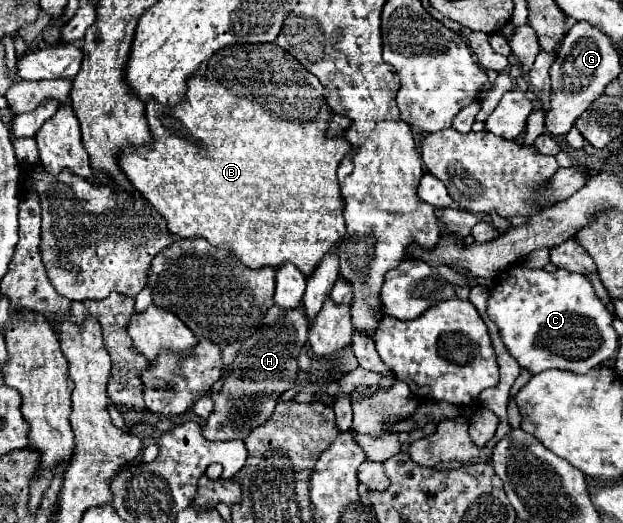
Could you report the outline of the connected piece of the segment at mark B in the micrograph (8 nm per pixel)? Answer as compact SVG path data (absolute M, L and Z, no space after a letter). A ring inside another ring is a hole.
M245 44L245 46L227 46L223 50L217 50L213 58L209 60L207 74L205 76L195 76L189 78L187 82L189 90L183 98L181 104L177 106L157 106L157 102L147 102L145 104L145 116L151 128L151 134L155 136L151 146L143 148L125 148L119 154L119 166L125 172L125 176L131 180L131 184L161 212L169 224L169 230L181 238L205 238L213 246L227 246L233 256L237 256L247 268L257 270L257 268L279 268L285 262L295 264L305 276L313 274L319 262L335 250L343 236L345 236L345 222L343 222L343 198L339 192L339 182L337 182L337 168L341 160L351 152L351 144L345 138L329 138L327 126L331 120L331 110L327 106L325 98L325 88L313 76L309 70L303 68L301 62L297 62L287 50L283 50L277 44Z

